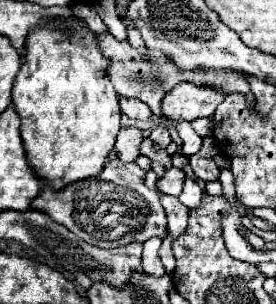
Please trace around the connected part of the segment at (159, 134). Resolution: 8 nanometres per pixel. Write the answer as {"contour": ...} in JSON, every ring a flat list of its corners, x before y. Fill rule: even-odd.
{"contour":[[158,126,151,132,149,137,154,143,157,143,161,149,165,149,171,142,171,136,168,130,162,126]]}

